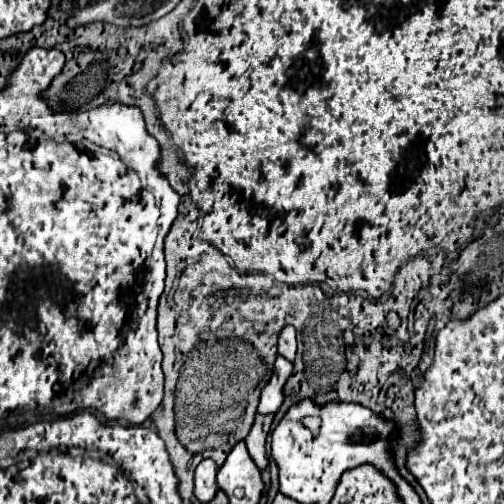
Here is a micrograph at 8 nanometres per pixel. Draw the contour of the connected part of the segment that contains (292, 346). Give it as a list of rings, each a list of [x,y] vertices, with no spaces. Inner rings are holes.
[[[292,325],[284,327],[284,331],[280,333],[278,353],[284,355],[284,359],[288,359],[290,363],[294,361],[294,357],[296,357],[296,329]]]

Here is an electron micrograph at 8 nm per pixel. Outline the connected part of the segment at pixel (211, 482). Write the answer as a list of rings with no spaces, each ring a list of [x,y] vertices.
[[[204,459],[198,467],[196,467],[196,477],[194,477],[194,495],[206,503],[212,501],[216,497],[218,491],[218,483],[216,483],[216,463],[212,459]]]

